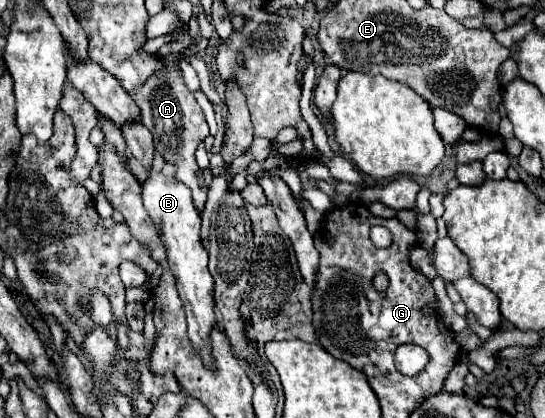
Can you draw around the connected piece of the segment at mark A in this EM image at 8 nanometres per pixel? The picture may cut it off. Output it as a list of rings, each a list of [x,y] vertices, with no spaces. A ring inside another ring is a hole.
[[[180,35],[176,43],[166,45],[164,49],[170,49],[170,53],[166,53],[166,51],[160,53],[160,59],[166,59],[166,69],[162,69],[156,75],[152,75],[142,87],[130,91],[130,97],[140,107],[142,125],[146,125],[146,129],[150,129],[150,133],[154,135],[154,147],[156,147],[156,151],[162,155],[162,159],[166,163],[172,163],[176,167],[174,181],[184,183],[192,191],[194,207],[198,209],[198,213],[202,213],[204,211],[204,205],[206,205],[206,183],[200,177],[200,171],[198,171],[200,167],[196,163],[194,153],[198,149],[198,143],[208,137],[208,123],[206,123],[204,113],[202,113],[200,105],[196,103],[192,91],[186,87],[184,77],[182,77],[182,71],[176,69],[178,53],[188,43],[190,43],[190,35]],[[170,141],[178,141],[178,145],[172,147]]]

